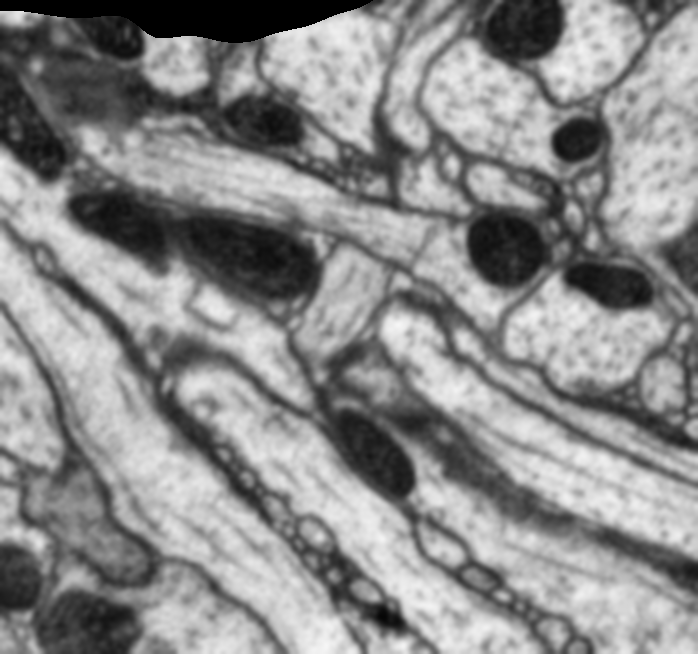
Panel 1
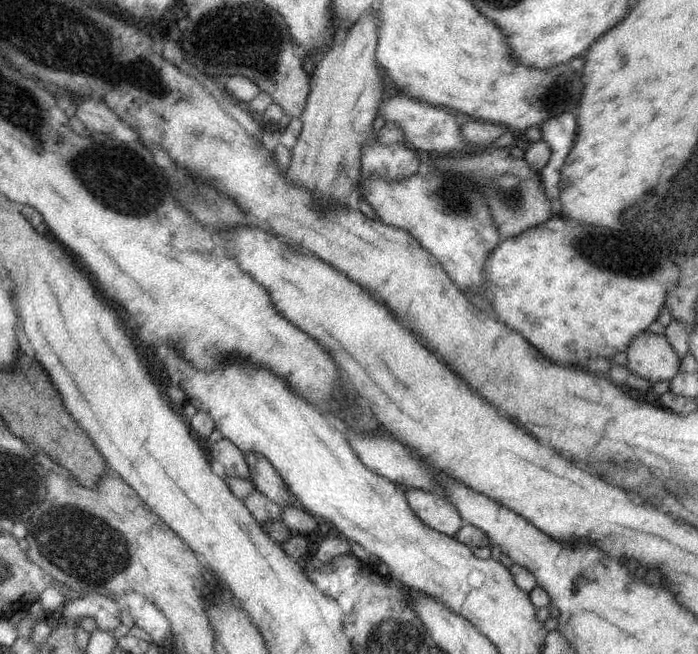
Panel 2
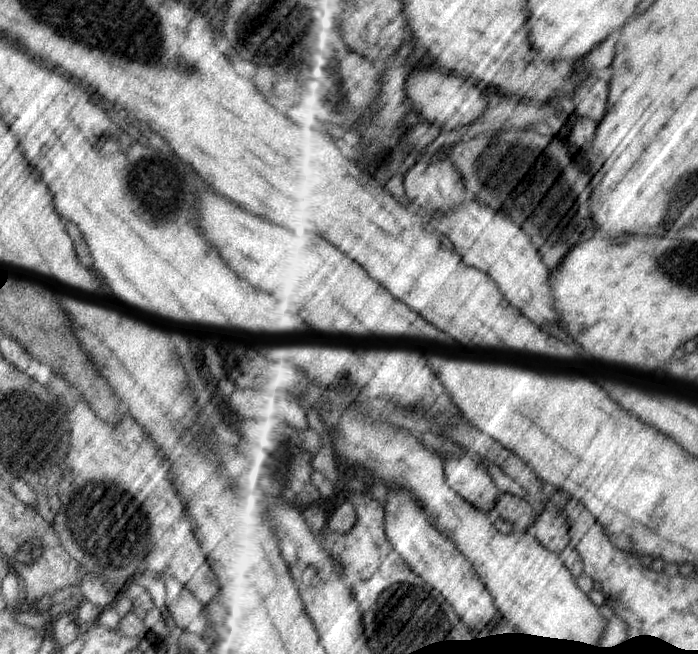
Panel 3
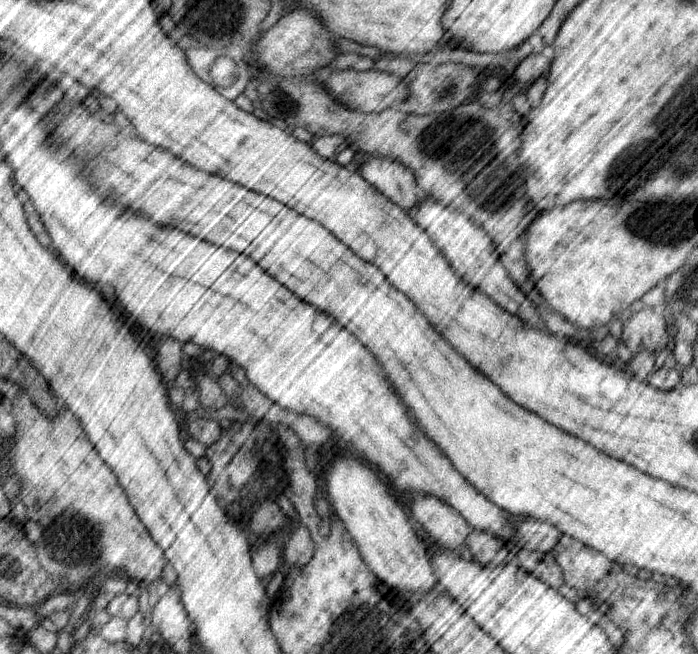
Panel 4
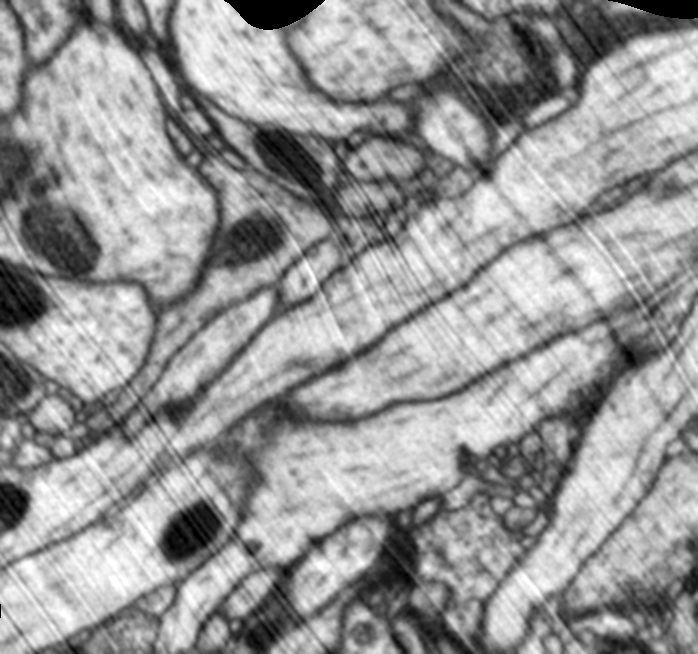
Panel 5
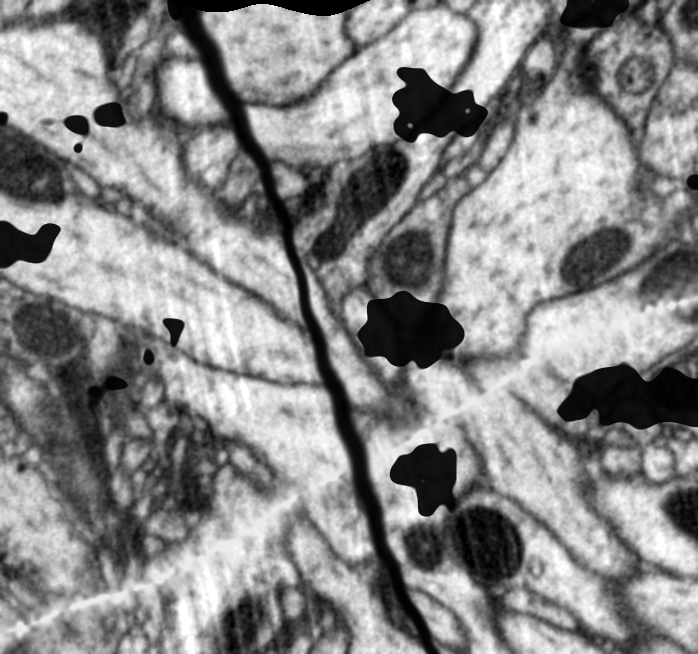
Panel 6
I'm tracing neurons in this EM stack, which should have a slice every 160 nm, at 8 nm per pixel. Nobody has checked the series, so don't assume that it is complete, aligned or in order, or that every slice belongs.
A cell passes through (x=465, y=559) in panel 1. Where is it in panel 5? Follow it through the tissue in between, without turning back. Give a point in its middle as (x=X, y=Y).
(x=254, y=590)

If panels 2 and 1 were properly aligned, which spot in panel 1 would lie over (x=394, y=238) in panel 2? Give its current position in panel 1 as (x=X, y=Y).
(x=444, y=301)

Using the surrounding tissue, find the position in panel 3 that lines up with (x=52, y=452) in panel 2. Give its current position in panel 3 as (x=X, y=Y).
(x=93, y=407)

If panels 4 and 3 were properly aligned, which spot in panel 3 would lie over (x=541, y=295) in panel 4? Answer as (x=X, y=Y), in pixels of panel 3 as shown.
(x=591, y=338)

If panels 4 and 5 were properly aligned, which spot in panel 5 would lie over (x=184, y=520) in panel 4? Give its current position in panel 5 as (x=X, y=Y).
(x=528, y=583)

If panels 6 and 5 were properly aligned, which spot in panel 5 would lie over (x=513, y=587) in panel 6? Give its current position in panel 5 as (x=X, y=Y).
(x=155, y=580)

